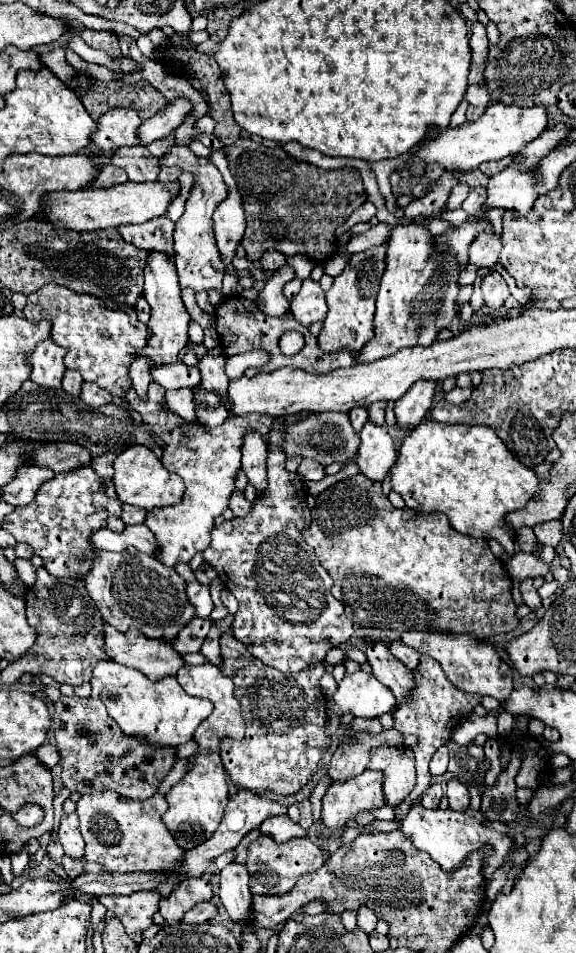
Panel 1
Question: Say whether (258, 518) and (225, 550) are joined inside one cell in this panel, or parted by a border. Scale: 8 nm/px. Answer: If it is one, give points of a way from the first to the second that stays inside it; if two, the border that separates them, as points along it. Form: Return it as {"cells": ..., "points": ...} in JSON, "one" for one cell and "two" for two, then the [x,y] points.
{"cells":"one","points":[[235,532],[233,554]]}

